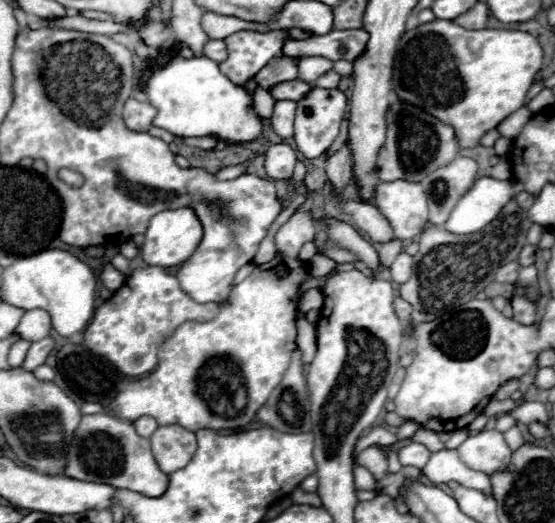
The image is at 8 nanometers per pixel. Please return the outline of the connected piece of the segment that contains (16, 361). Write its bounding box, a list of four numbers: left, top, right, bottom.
[8,339,30,367]

